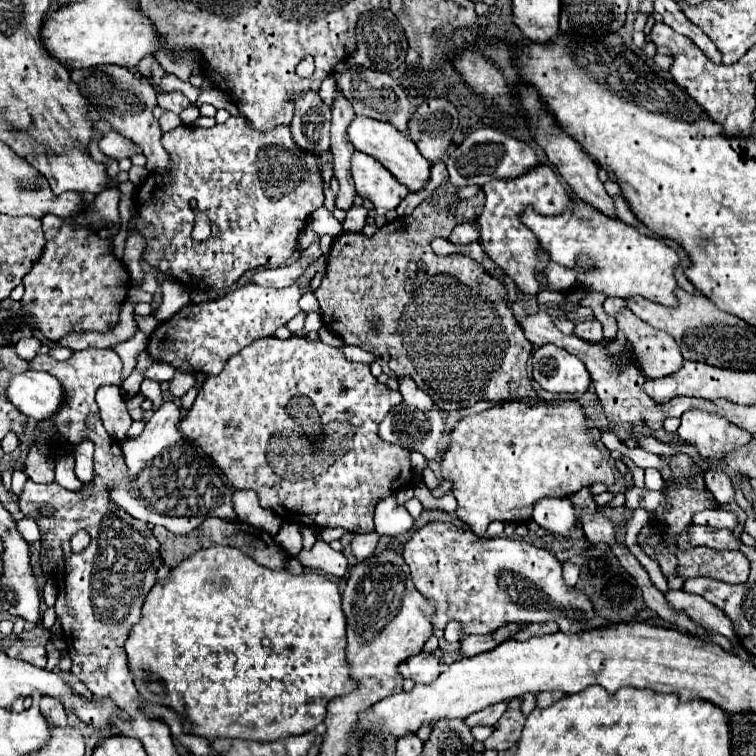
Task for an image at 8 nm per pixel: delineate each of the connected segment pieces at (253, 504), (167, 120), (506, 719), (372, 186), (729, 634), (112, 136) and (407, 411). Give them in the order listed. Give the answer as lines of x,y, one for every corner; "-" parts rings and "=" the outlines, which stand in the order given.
233,489
231,503
233,503
237,519
241,519
253,527
261,527
261,529
269,531
269,535
277,535
277,531
283,525
283,521
273,511
261,507
257,493
251,489
=
163,111
163,115
159,117
159,125
161,125
161,129
163,131
169,131
169,129
173,129
175,125
179,127
181,125
181,119
179,119
179,115
175,115
173,111
=
515,697
509,701
507,711
499,719
499,725
493,729
491,737
485,739
485,749
495,749
495,751
505,751
513,745
517,745
517,739
521,737
521,729
525,723
525,715
521,711
521,699
=
361,151
353,153
351,175
355,181
357,193
375,205
377,227
381,227
385,223
383,215
389,209
395,209
409,195
409,189
403,187
391,175
391,171
387,171
377,159
373,159
371,155
365,155
=
669,591
665,599
669,599
673,607
685,611
695,623
699,623
707,631
721,633
729,641
737,641
731,619
721,609
717,609
713,603
705,601
701,595
691,595
687,591
=
109,131
107,135
103,135
103,137
99,139
99,149
101,149
105,155
117,159
117,161
123,159
123,157
131,157
131,155
135,155
135,153
141,151
133,141
125,139
125,137
123,137
121,133
117,133
117,131
=
409,377
399,379
399,391
403,395
403,401
401,401
401,405
393,407
393,411
389,411
389,415
381,421
379,437
383,441
397,443
405,449
419,451
421,455
425,455
427,461
441,461
441,437
443,437
445,421
443,421
439,409
435,407
431,397
427,393
423,393

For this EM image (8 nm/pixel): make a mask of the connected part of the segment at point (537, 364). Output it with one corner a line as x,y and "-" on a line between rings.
543,345
533,353
533,377
551,393
585,393
589,389
589,371
585,363
569,351

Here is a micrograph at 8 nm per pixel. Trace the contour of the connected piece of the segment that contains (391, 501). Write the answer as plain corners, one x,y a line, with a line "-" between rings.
395,497
383,499
375,507
375,531
387,537
405,535
413,527
413,517
405,511
405,507
395,503

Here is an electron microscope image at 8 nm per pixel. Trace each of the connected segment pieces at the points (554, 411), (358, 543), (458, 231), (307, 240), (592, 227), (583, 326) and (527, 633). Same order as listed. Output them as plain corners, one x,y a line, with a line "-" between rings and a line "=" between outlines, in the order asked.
575,399
555,401
555,403
503,403
493,405
473,417
461,419
453,433
449,449
441,461
443,479
453,481
453,495
457,499
455,515
471,527
473,533
485,537
491,521
503,523
527,523
531,521
533,507
545,497
567,497
583,487
595,483
607,485
611,489
615,475
611,479
611,465
603,457
601,449
595,445
591,431
587,427
585,407
=
373,531
369,535
353,535
353,541
351,541
351,553
355,557
355,563
361,563
361,561
367,561
369,557
373,557
373,551
375,551
375,545
377,545
377,539
379,535
=
463,223
463,225
457,225
457,227
451,231
449,241
455,243
455,245
479,241
479,229
475,227
475,223
=
305,227
299,234
297,240
299,244
298,247
301,247
301,249
307,249
312,243
315,243
315,241
319,241
319,235
309,227
=
575,199
575,211
565,211
565,215
541,217
535,211
525,211
521,219
537,235
539,243
543,241
543,249
555,263
571,267
579,255
587,255
595,261
595,269
589,275
581,275
581,285
585,289
599,291
605,297
629,299
639,295
665,307
679,305
675,279
679,255
661,239
641,235
635,227
611,219
579,199
=
587,319
575,325
575,335
585,339
585,341
601,341
603,339
603,331
601,331
601,323
597,319
=
519,623
519,631
513,633
511,639
515,641
527,641
533,635
543,635
543,633
557,633
559,627
557,623

